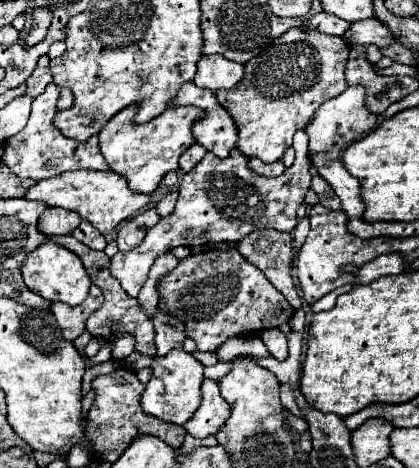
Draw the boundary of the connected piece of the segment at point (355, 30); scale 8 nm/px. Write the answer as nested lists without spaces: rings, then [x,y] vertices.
[[[367,18],[367,20],[359,20],[353,22],[349,26],[349,30],[343,34],[343,40],[347,44],[375,44],[379,48],[389,46],[391,42],[395,42],[387,30],[387,26],[383,26],[377,18]]]

